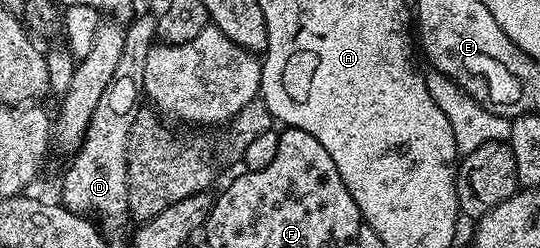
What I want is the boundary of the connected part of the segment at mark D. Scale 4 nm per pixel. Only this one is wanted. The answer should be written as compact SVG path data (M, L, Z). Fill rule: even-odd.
M135 16L125 26L125 31L124 51L116 62L116 75L112 75L112 83L104 87L104 95L100 95L100 103L96 103L82 145L69 158L70 166L62 177L60 197L61 204L74 213L93 215L99 222L102 220L114 229L128 221L126 144L139 108L138 93L140 97L140 78L144 75L144 63L148 63L148 51L156 37L155 18Z

